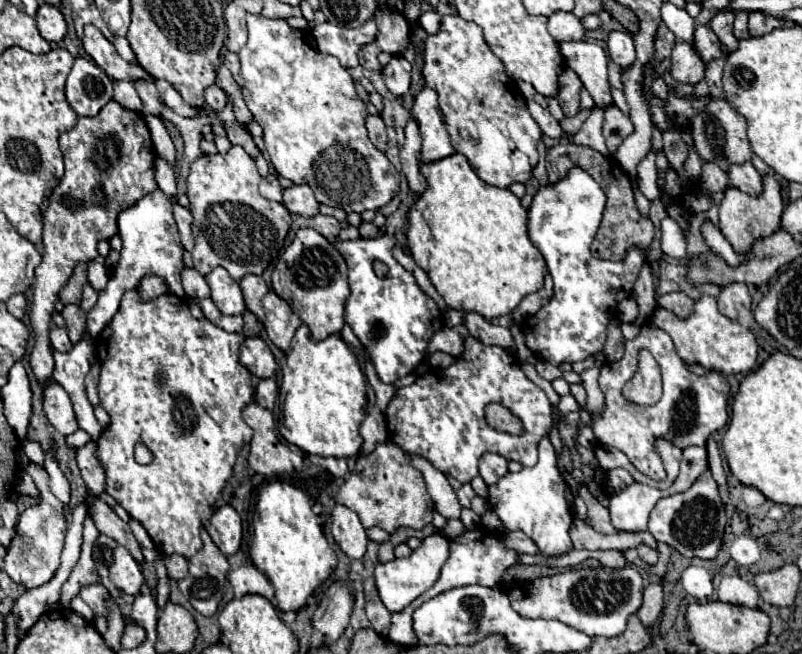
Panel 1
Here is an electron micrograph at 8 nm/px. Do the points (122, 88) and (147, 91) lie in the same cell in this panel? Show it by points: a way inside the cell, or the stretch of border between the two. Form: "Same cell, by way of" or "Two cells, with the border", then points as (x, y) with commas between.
Two cells, with the border (134, 84), (135, 89), (137, 90), (137, 93), (139, 94), (139, 97), (142, 101), (142, 112)

